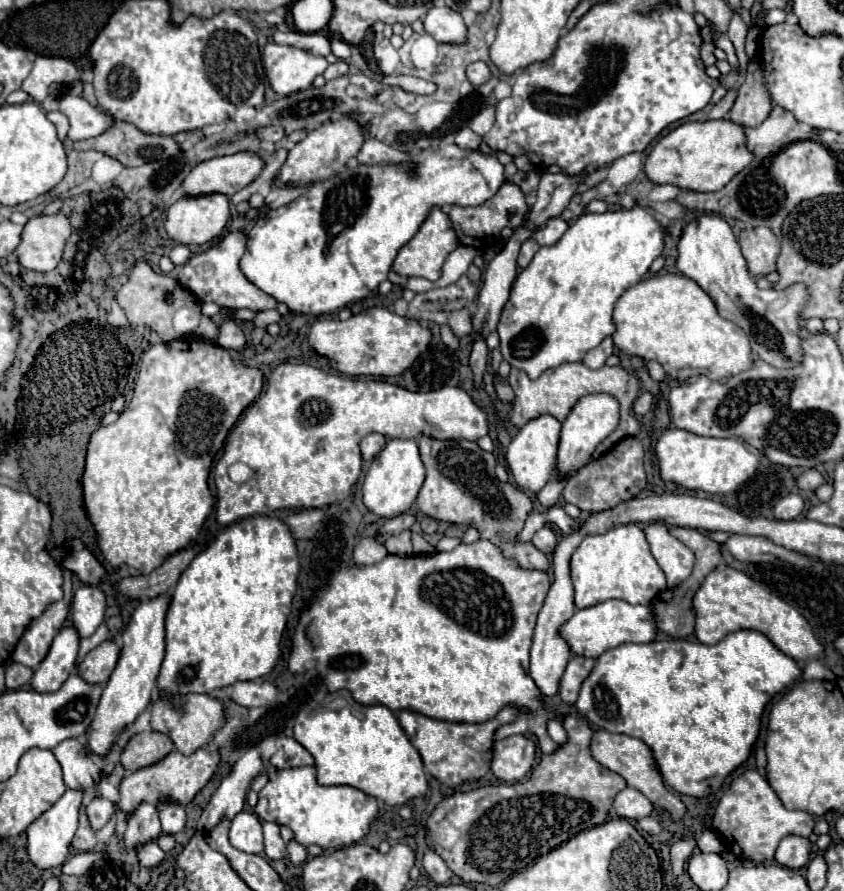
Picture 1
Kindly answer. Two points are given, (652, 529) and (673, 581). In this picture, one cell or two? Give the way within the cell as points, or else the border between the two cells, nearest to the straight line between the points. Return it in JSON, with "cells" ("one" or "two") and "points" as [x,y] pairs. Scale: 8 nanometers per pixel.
{"cells":"one","points":[[669,550]]}

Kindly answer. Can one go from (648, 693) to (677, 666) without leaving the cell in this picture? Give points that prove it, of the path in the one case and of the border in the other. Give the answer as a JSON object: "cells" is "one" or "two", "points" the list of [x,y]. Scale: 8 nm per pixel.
{"cells":"one","points":[[662,678]]}

